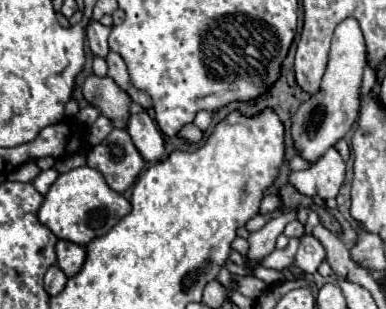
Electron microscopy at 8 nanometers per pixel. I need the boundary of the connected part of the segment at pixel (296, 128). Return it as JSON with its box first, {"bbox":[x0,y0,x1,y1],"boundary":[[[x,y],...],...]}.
{"bbox":[291,18,367,164],"boundary":[[[347,18],[343,20],[333,34],[331,40],[331,52],[329,52],[329,64],[321,82],[321,90],[311,96],[305,104],[297,108],[291,120],[291,136],[293,136],[293,148],[297,154],[313,164],[319,160],[329,146],[333,146],[337,140],[345,136],[345,132],[351,128],[359,114],[359,88],[363,78],[363,68],[367,66],[367,46],[363,40],[363,32],[357,24],[357,20]]]}

